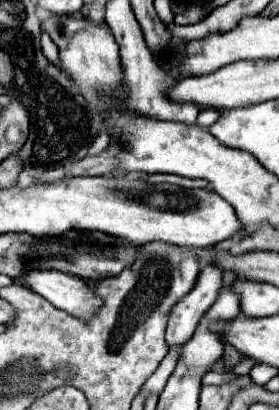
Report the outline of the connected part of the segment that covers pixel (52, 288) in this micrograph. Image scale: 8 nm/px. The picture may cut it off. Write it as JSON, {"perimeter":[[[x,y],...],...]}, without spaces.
{"perimeter":[[[28,269],[28,273],[20,277],[20,283],[48,299],[54,307],[60,307],[80,319],[92,317],[100,307],[100,299],[84,279],[56,269]]]}

